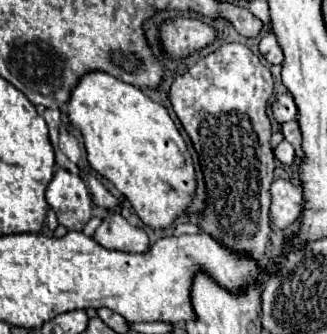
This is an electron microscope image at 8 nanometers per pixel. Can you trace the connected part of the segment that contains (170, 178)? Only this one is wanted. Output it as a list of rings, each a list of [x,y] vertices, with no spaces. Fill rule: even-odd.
[[[90,72],[72,90],[68,114],[82,130],[90,166],[132,202],[140,220],[152,228],[172,226],[194,198],[196,176],[194,166],[186,164],[188,146],[168,110],[132,84],[106,72]]]

